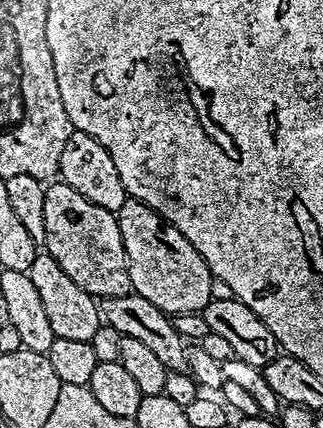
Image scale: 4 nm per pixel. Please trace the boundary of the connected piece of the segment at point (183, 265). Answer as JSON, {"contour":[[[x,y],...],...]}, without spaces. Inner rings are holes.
{"contour":[[[126,197],[123,208],[115,213],[119,236],[123,236],[132,293],[143,296],[143,300],[151,300],[155,308],[170,316],[204,311],[206,304],[213,301],[211,280],[214,276],[207,268],[203,256],[195,252],[191,240],[187,240],[179,228],[175,228],[137,198]]]}

